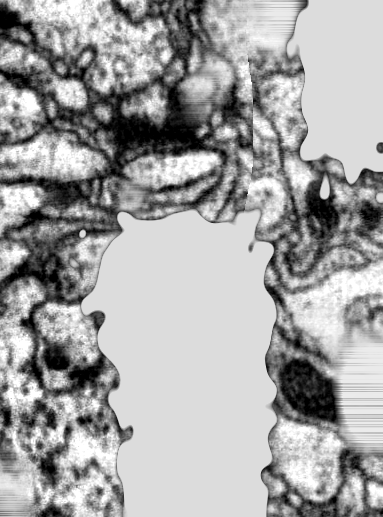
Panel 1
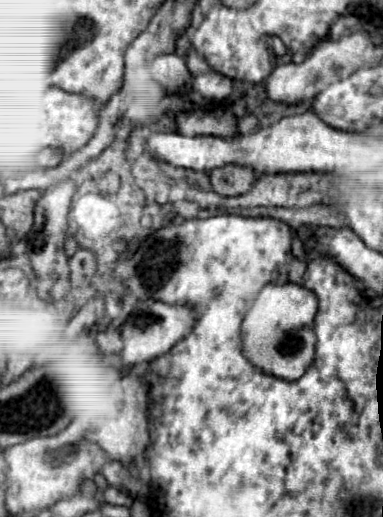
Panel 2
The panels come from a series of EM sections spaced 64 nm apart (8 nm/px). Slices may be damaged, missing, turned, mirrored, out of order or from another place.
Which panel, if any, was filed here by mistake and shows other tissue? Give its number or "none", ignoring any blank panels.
none

